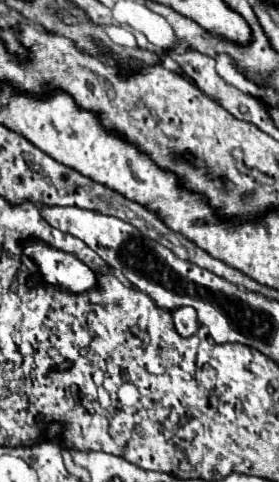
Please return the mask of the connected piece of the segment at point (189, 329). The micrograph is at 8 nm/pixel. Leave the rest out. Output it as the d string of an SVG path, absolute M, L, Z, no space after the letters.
M194 307L174 309L174 311L172 311L172 317L174 317L176 331L178 331L182 337L192 337L192 335L198 331L198 319L196 319Z

